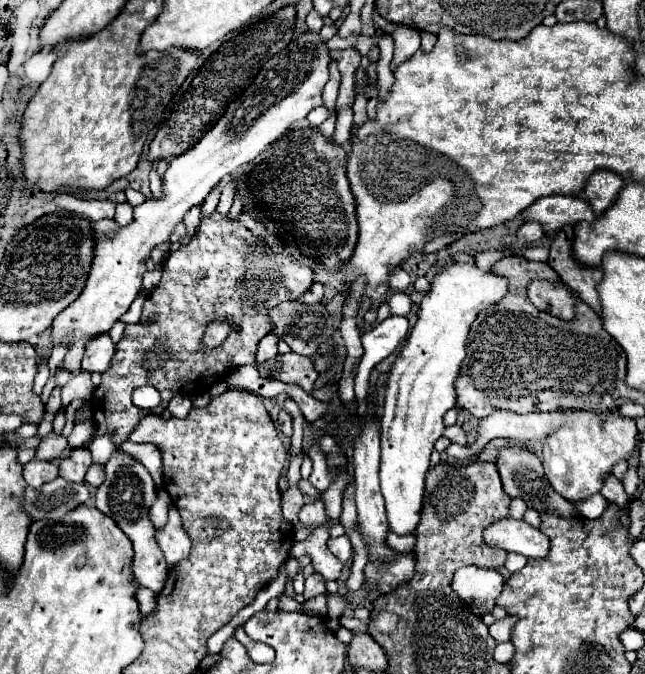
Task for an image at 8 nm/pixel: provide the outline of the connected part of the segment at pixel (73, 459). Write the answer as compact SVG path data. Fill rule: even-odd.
M70 449L70 457L60 461L60 477L74 483L82 483L90 465L92 457L88 449Z

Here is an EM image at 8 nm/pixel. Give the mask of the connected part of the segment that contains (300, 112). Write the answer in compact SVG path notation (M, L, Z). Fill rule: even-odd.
M306 31L292 39L288 47L264 63L254 83L230 103L220 121L190 151L172 159L162 181L162 199L144 201L142 209L136 209L136 219L126 227L120 227L114 219L90 223L96 235L92 273L88 273L88 283L76 303L66 307L52 321L52 345L68 347L62 361L64 369L80 371L84 349L92 337L108 333L128 311L142 289L142 275L146 273L146 261L152 247L168 241L174 225L182 221L184 213L202 203L222 177L236 173L242 165L250 163L270 143L274 143L292 123L304 119L314 107L323 105L320 95L330 77L330 61L332 53L320 39L320 33Z

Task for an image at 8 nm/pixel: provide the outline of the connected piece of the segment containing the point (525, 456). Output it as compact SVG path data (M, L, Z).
M514 445L514 447L506 447L506 449L500 449L498 453L498 459L496 459L496 467L498 467L498 473L500 473L500 479L502 479L502 485L504 485L504 491L510 495L510 497L520 497L528 503L528 507L536 509L536 511L556 511L558 515L562 517L568 517L568 515L576 515L576 509L570 501L566 501L564 497L560 497L552 487L550 483L546 481L544 477L544 469L542 469L542 461L534 455L534 451L530 451L528 447L524 445Z

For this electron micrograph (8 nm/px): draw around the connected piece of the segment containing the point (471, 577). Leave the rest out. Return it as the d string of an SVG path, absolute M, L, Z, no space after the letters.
M460 567L454 573L450 587L458 599L462 599L472 609L474 615L482 617L496 605L496 597L504 587L504 577L492 569Z

